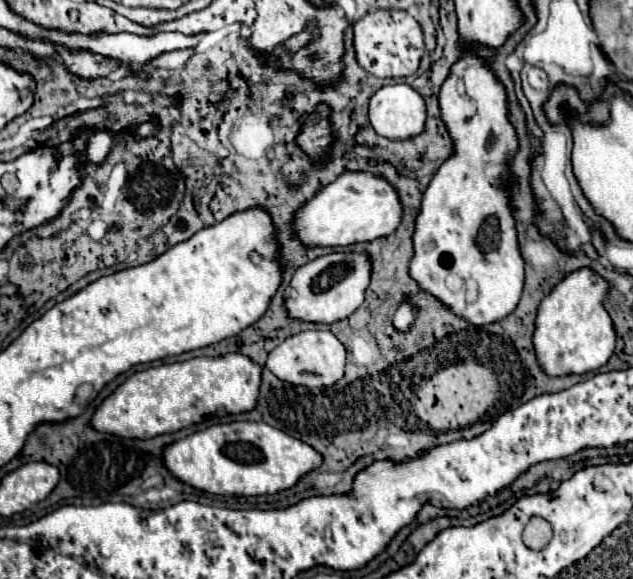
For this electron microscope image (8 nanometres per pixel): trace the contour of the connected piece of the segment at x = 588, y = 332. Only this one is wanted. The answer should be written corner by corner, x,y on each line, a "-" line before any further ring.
584,268
566,276
540,304
536,316
536,330
532,336
538,366
548,376
588,374
602,368
614,352
614,328
604,310
604,296
608,282
592,270

